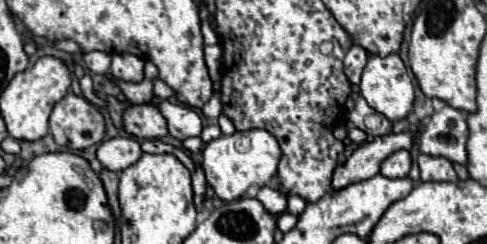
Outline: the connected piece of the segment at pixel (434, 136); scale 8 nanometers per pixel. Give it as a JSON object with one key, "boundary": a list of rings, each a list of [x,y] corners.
{"boundary":[[[446,105],[434,113],[430,123],[420,133],[418,149],[430,157],[444,157],[458,165],[468,165],[468,123],[466,113]]]}

